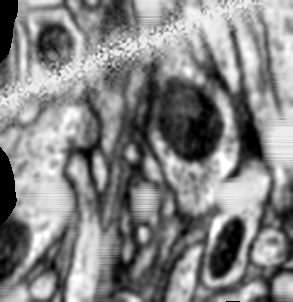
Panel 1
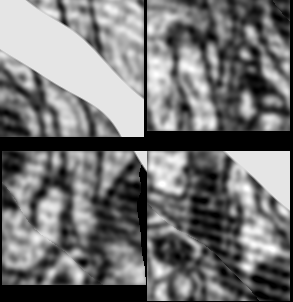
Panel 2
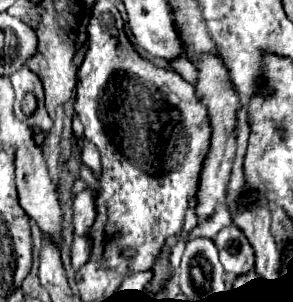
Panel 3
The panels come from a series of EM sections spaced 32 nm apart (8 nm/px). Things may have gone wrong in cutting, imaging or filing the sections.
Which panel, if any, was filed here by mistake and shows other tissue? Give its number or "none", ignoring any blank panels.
none

